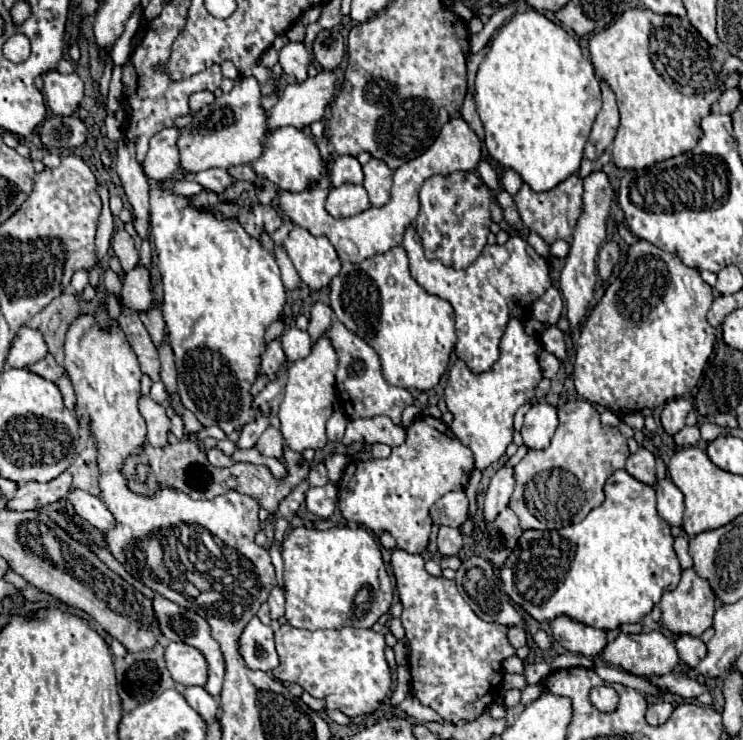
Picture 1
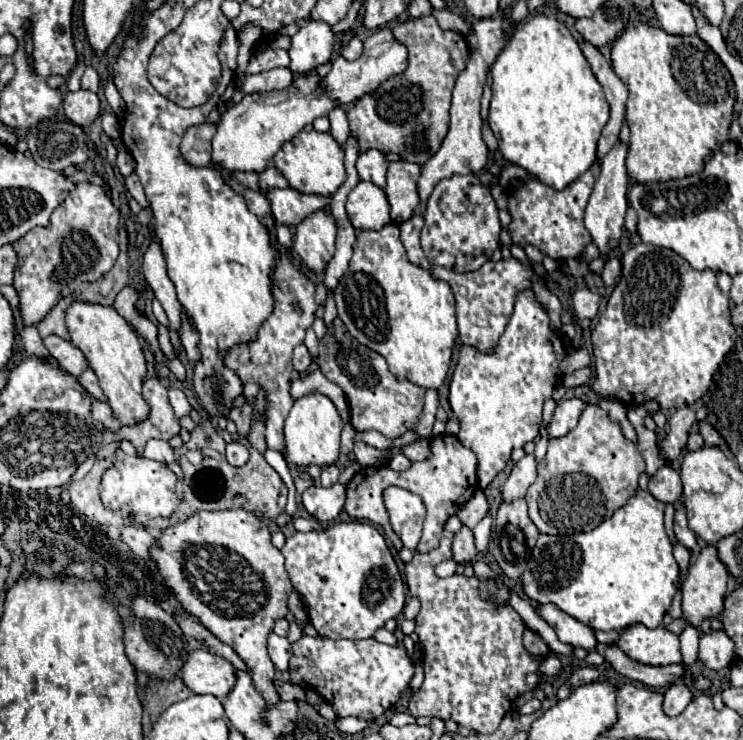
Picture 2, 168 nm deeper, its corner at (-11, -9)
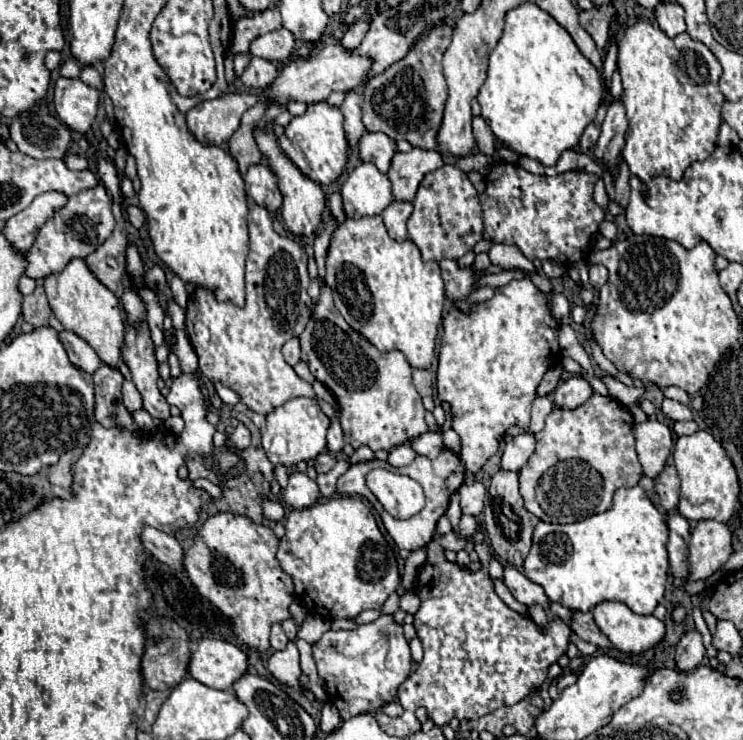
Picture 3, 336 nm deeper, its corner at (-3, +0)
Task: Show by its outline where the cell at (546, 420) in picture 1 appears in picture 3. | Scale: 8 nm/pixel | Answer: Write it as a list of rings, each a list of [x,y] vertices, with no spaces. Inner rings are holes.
[[[571,376],[569,380],[561,382],[553,392],[553,404],[565,410],[575,410],[583,402],[587,402],[593,396],[593,388],[587,380],[581,376]]]

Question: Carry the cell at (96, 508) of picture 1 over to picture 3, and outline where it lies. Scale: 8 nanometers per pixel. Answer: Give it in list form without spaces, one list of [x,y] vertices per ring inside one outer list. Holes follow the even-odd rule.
[[[145,526],[139,540],[147,554],[151,554],[155,560],[173,566],[175,570],[183,570],[183,548],[173,536],[159,532],[157,528]]]

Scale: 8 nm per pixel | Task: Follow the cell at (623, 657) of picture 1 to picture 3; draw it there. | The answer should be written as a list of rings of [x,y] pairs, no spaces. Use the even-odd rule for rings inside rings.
[[[601,602],[593,610],[599,630],[611,644],[623,652],[641,654],[665,636],[665,622],[651,616],[639,616],[621,602]]]

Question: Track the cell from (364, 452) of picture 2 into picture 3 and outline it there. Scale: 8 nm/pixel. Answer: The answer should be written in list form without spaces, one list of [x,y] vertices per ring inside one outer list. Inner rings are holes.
[[[327,286],[313,310],[307,328],[299,336],[301,350],[311,374],[323,382],[339,402],[341,428],[345,442],[353,448],[369,446],[371,450],[391,450],[427,432],[425,408],[411,378],[411,366],[401,352],[379,352],[369,340],[357,334],[335,310]]]

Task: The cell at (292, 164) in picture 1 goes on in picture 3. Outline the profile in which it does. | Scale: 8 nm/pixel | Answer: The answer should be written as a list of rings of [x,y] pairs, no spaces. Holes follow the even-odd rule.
[[[319,102],[307,108],[303,116],[295,116],[285,128],[285,140],[291,144],[289,160],[313,182],[329,186],[339,178],[347,164],[347,138],[343,130],[343,114],[339,108],[331,108],[327,102]]]

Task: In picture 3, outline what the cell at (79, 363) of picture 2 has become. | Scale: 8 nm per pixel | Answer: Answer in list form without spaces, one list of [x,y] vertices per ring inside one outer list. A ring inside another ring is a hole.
[[[61,330],[59,340],[63,342],[63,346],[67,346],[67,356],[71,358],[71,362],[75,362],[75,366],[79,366],[81,370],[93,374],[101,366],[101,360],[93,352],[93,348],[85,340],[81,340],[77,334]]]

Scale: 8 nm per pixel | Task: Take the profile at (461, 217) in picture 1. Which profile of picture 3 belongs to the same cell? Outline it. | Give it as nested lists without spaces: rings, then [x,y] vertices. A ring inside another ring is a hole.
[[[455,164],[429,172],[419,184],[413,200],[413,214],[407,222],[409,238],[417,244],[423,260],[459,260],[483,238],[483,206],[469,176]]]

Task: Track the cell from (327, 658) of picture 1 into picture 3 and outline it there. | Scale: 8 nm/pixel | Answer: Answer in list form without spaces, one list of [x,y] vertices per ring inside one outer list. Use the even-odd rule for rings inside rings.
[[[383,614],[379,620],[363,624],[357,630],[325,632],[323,638],[313,644],[313,658],[319,678],[325,682],[329,702],[337,706],[343,720],[379,710],[391,702],[411,670],[411,652],[403,638],[403,628],[393,622],[393,616]]]

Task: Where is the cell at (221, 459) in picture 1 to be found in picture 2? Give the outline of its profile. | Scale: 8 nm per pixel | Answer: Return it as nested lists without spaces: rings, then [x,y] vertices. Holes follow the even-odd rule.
[[[231,441],[231,443],[227,445],[227,453],[225,453],[225,457],[227,457],[227,461],[229,461],[231,465],[241,467],[241,465],[245,465],[247,459],[249,459],[249,449],[247,449],[243,443]]]

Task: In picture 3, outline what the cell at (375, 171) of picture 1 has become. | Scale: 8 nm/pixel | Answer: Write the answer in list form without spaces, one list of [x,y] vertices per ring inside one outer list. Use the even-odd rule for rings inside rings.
[[[413,148],[409,152],[397,152],[387,172],[393,184],[393,198],[399,202],[413,202],[423,176],[441,166],[443,158],[435,150]]]

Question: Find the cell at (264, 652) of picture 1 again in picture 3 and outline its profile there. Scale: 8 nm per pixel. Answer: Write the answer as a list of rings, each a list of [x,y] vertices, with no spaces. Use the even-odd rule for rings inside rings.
[[[273,624],[271,626],[271,648],[273,650],[285,650],[285,646],[287,646],[287,636],[283,634],[283,630],[281,630],[281,624]]]

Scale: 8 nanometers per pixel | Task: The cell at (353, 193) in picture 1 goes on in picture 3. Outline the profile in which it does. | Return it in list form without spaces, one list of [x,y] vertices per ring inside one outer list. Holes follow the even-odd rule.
[[[371,162],[359,164],[341,186],[345,214],[349,218],[363,218],[381,214],[391,202],[391,182]]]

